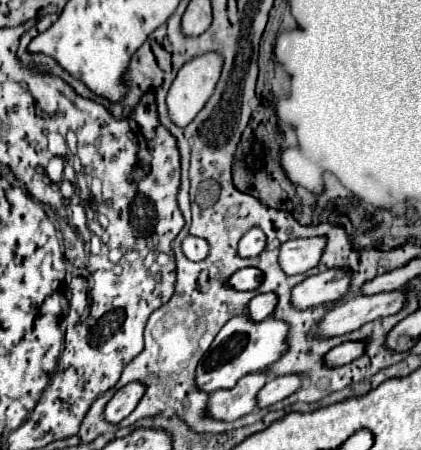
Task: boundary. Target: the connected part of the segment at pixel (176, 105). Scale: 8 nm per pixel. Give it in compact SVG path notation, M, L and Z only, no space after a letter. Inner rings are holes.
M219 52L201 54L183 64L167 94L169 116L177 126L187 126L211 98L221 76L223 56Z

